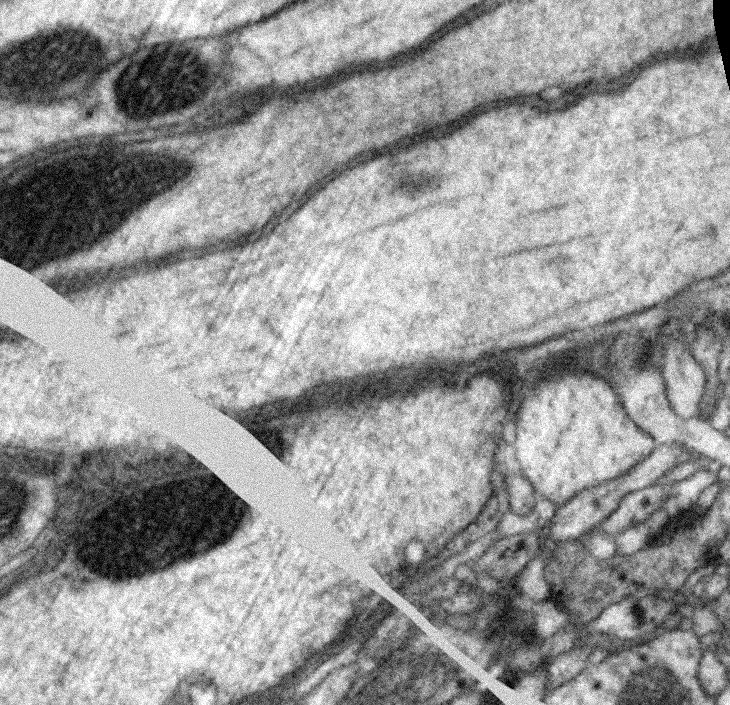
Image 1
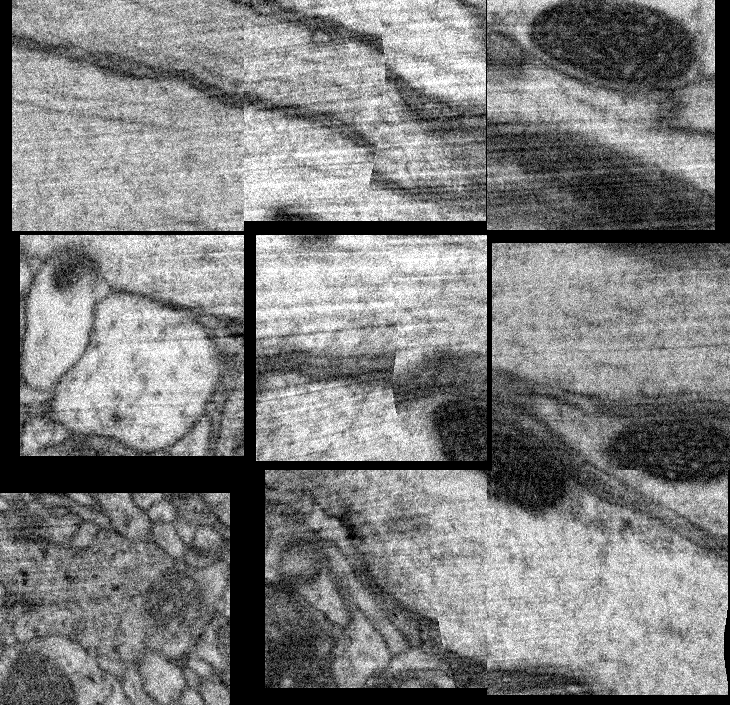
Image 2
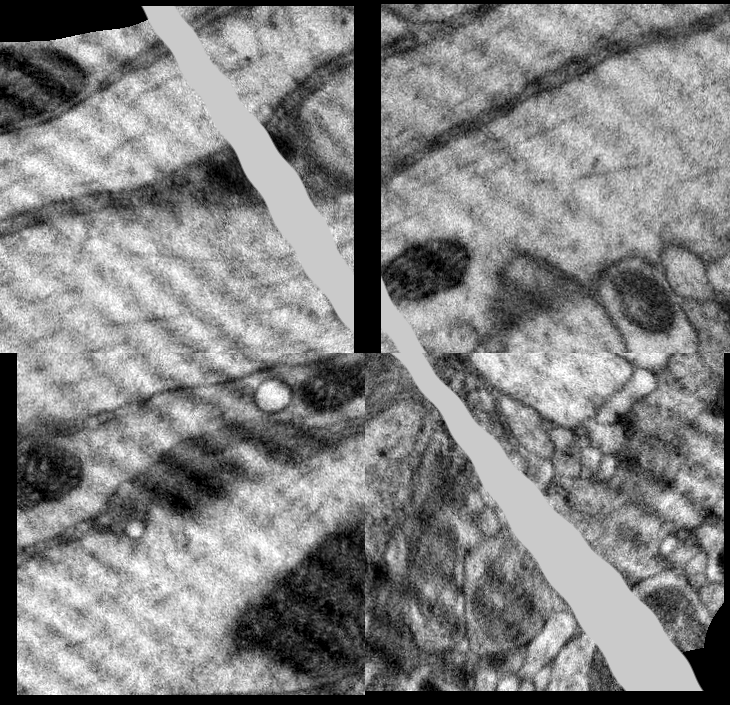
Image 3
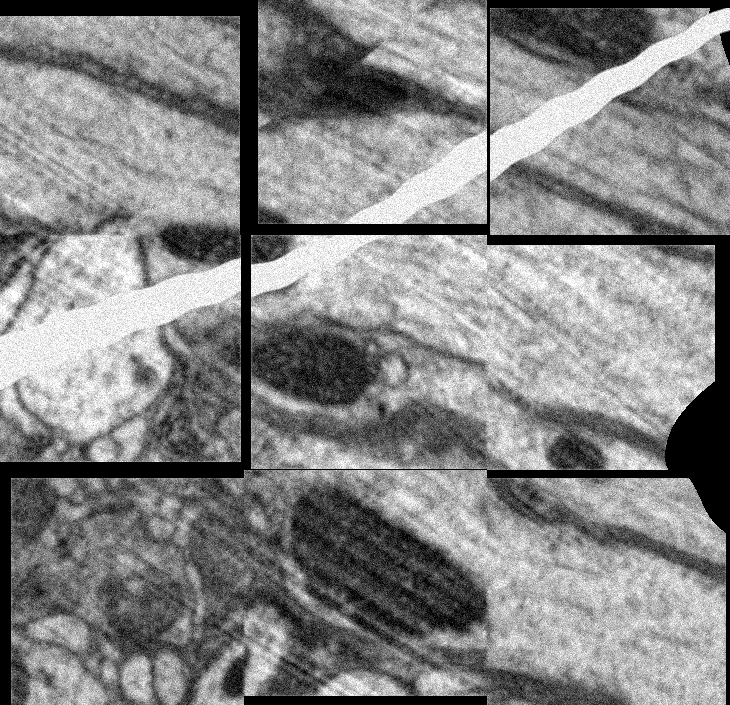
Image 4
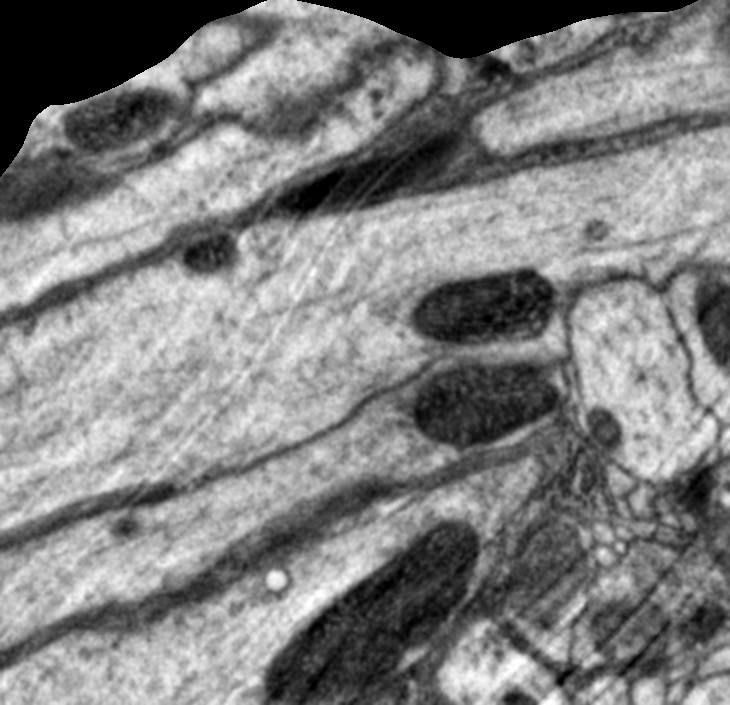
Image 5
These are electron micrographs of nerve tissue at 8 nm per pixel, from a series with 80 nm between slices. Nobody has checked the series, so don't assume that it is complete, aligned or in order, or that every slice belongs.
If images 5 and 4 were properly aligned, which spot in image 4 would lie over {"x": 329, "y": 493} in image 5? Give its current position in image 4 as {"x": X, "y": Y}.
{"x": 448, "y": 428}

